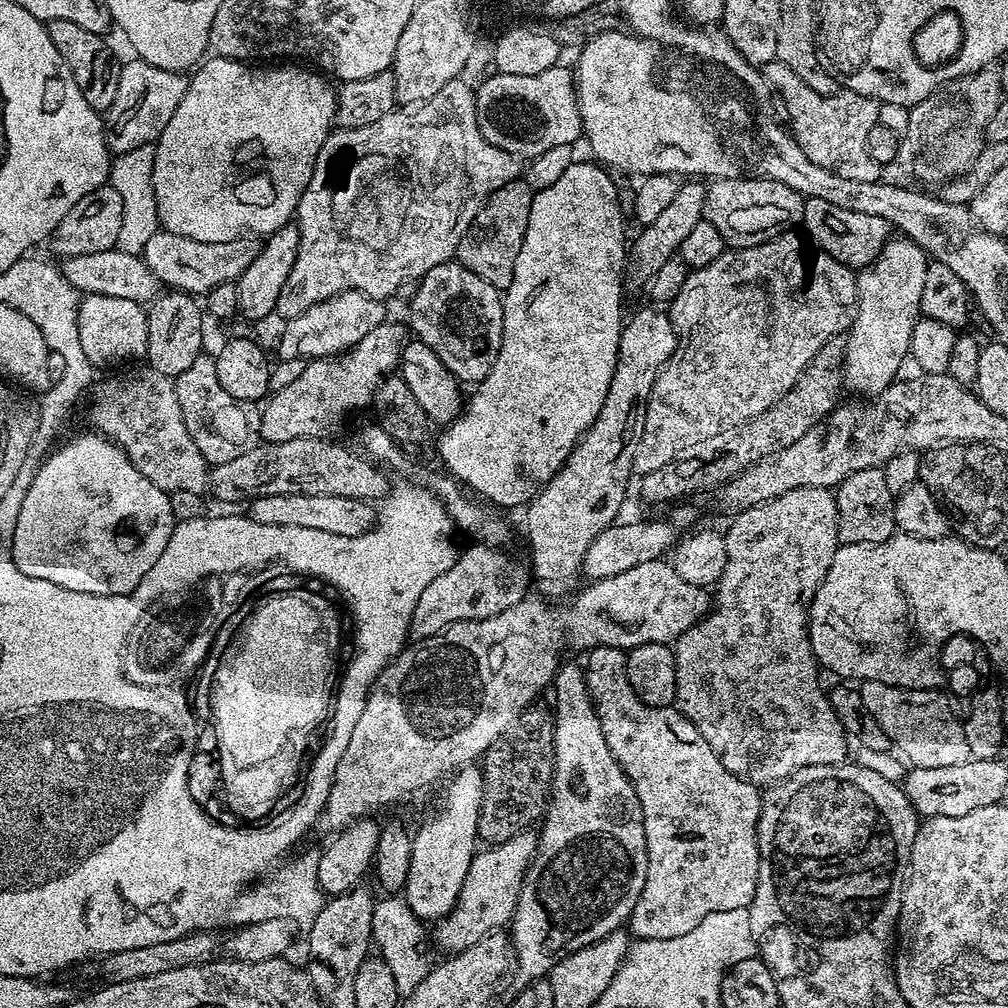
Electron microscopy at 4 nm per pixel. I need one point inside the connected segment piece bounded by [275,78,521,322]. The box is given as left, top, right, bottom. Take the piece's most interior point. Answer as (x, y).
(388, 201)

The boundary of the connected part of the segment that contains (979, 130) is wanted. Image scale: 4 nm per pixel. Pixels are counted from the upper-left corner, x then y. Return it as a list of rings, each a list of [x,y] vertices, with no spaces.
[[[989,66],[980,72],[970,72],[960,75],[957,80],[950,80],[940,85],[922,102],[913,104],[908,109],[910,126],[906,133],[907,139],[912,139],[912,152],[916,157],[912,160],[912,172],[924,184],[936,184],[955,180],[961,172],[966,172],[970,165],[978,158],[986,146],[986,129],[988,121],[998,110],[1002,99],[1000,74],[995,67]]]

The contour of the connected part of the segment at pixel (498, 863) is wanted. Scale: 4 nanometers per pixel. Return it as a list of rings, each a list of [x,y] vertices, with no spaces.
[[[525,830],[514,834],[514,838],[506,838],[506,842],[477,851],[472,857],[455,908],[450,909],[443,920],[435,925],[436,944],[444,954],[466,950],[474,946],[474,942],[493,935],[497,930],[503,929],[500,928],[503,924],[505,927],[511,921],[522,882],[536,853],[537,839],[535,831]]]

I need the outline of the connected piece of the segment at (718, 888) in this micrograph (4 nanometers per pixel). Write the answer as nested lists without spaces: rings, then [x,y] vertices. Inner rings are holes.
[[[594,648],[587,653],[588,664],[584,680],[588,684],[588,693],[592,699],[592,705],[596,708],[596,717],[602,728],[602,734],[606,738],[606,746],[610,748],[610,754],[619,762],[622,770],[630,778],[634,790],[638,794],[638,802],[642,806],[644,815],[644,829],[646,830],[646,854],[648,865],[646,866],[646,886],[642,886],[642,894],[632,911],[630,921],[630,932],[636,940],[661,940],[662,938],[678,938],[682,934],[690,934],[702,918],[706,918],[715,912],[722,910],[738,910],[747,908],[754,898],[754,890],[758,886],[758,870],[760,869],[760,851],[758,850],[758,818],[760,817],[760,805],[762,803],[762,792],[757,785],[751,784],[748,780],[738,778],[722,766],[718,754],[710,750],[710,742],[698,734],[698,726],[690,722],[675,707],[655,708],[649,704],[643,704],[634,694],[630,686],[630,678],[626,678],[626,662],[628,657],[623,648]]]

